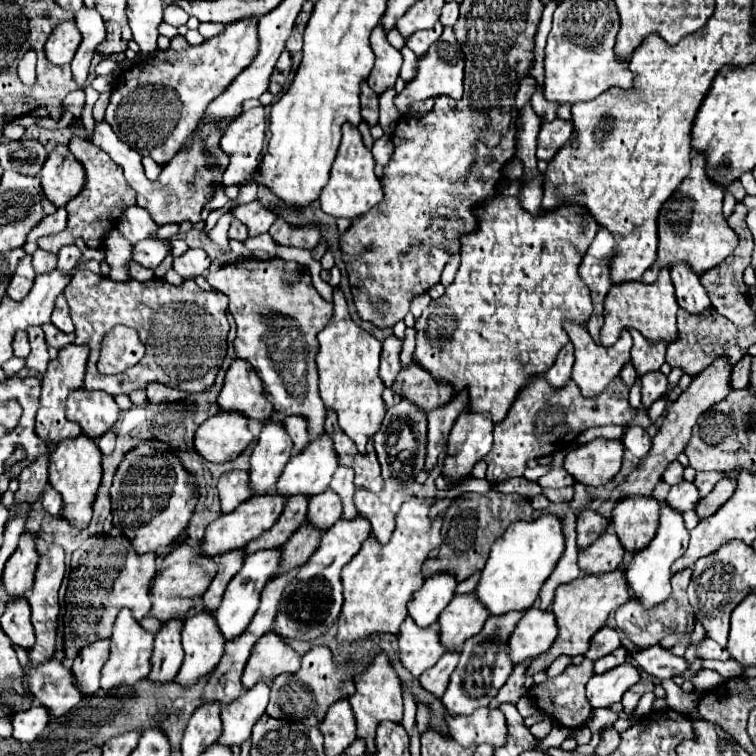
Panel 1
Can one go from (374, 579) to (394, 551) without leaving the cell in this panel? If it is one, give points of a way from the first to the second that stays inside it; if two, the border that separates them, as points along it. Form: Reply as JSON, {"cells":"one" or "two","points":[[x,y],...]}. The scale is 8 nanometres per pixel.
{"cells":"one","points":[[384,564]]}

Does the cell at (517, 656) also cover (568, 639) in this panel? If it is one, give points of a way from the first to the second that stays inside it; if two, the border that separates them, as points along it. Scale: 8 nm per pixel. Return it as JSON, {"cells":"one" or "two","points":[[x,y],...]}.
{"cells":"two","points":[[530,660],[550,649],[551,644],[553,644],[558,636],[558,626],[556,625],[556,618],[552,610]]}

